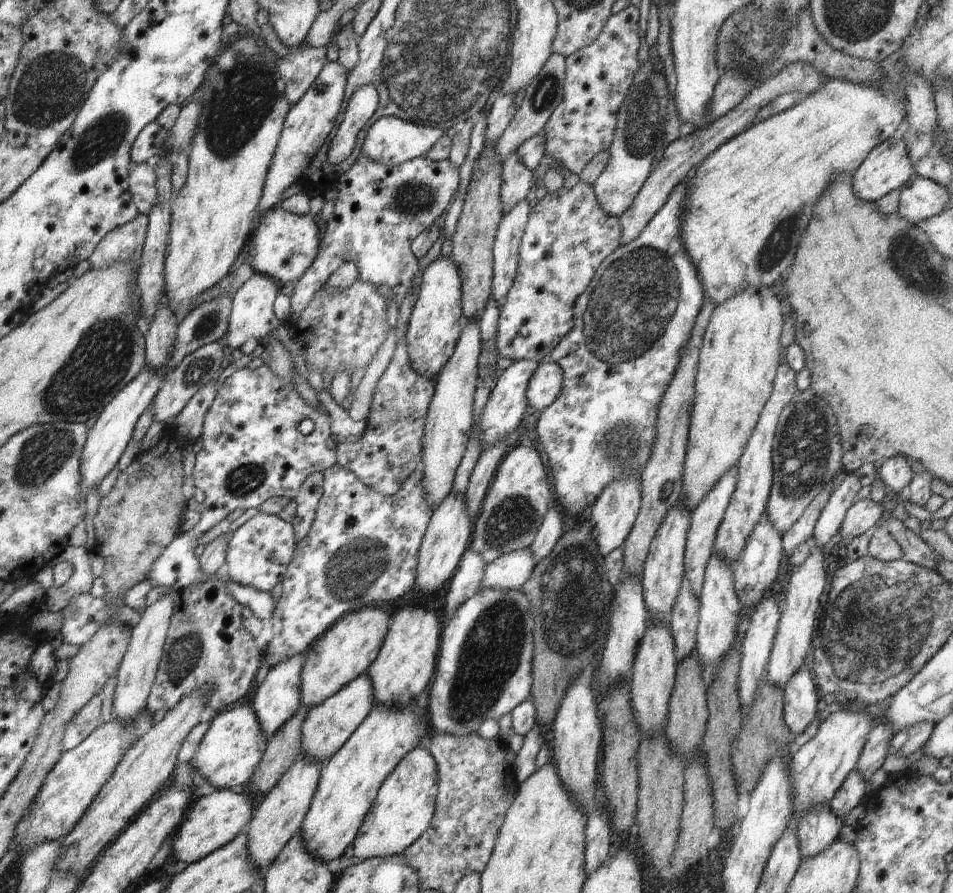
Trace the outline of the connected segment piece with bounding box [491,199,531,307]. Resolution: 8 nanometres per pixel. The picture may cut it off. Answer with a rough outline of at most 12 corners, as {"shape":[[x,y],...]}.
{"shape":[[520,200],[499,223],[491,298],[504,304],[518,271],[531,207]]}

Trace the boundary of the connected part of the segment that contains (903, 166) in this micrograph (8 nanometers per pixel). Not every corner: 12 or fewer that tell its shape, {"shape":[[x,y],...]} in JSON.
{"shape":[[890,137],[852,173],[875,203],[914,175],[906,143]]}

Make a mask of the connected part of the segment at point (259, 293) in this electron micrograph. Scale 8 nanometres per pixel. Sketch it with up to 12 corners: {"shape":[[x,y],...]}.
{"shape":[[256,272],[232,297],[228,347],[280,329],[276,280]]}

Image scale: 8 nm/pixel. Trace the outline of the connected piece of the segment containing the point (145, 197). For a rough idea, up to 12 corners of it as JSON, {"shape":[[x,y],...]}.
{"shape":[[152,162],[128,166],[128,188],[139,214],[158,200]]}

